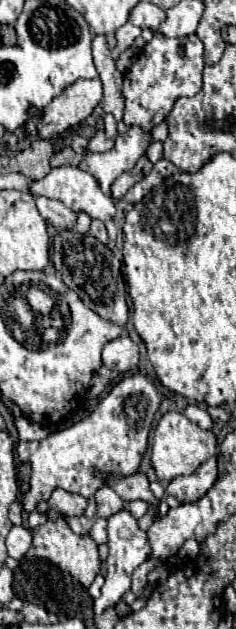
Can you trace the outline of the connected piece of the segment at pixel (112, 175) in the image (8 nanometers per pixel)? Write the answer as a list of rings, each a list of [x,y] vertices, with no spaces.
[[[130,126],[126,134],[116,138],[114,148],[108,152],[76,154],[72,148],[62,148],[53,154],[50,164],[52,168],[64,165],[78,166],[78,168],[90,172],[98,180],[104,194],[110,194],[112,182],[122,172],[132,170],[136,160],[146,154],[148,146],[150,146],[150,136],[144,134],[138,126]]]

